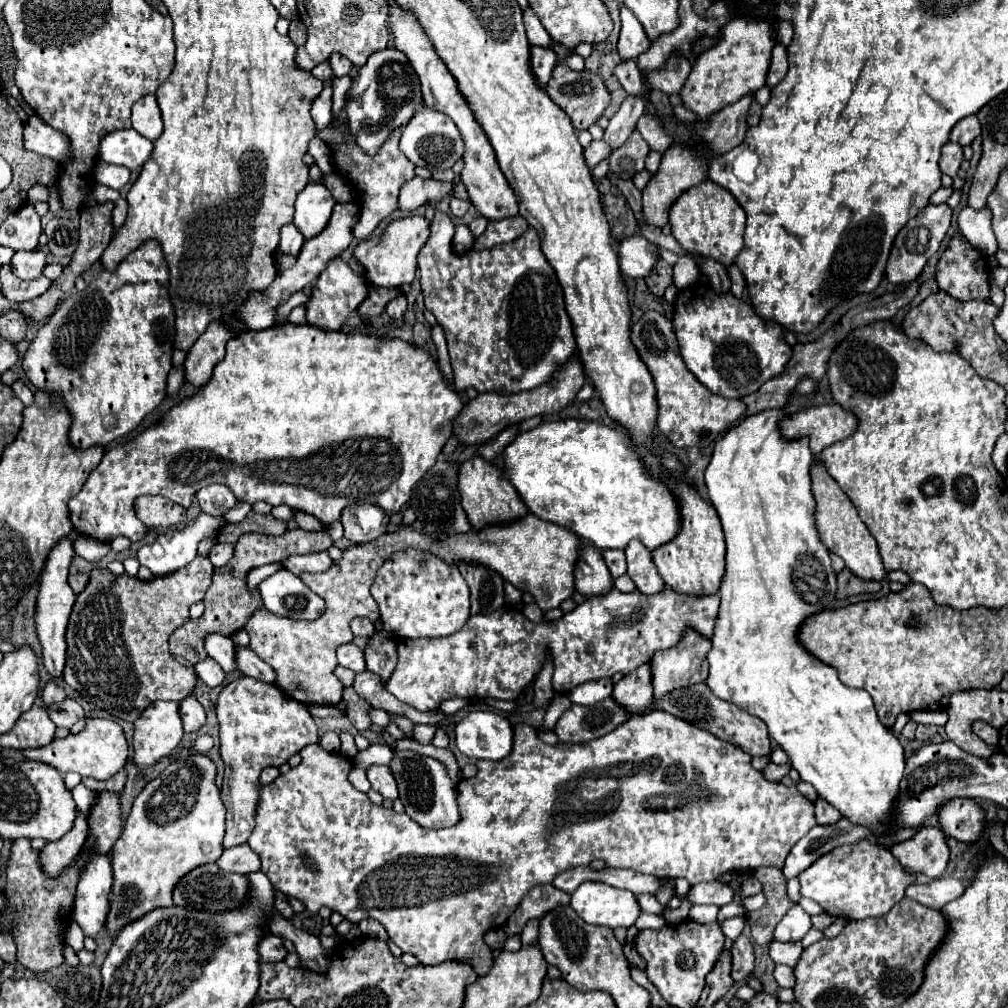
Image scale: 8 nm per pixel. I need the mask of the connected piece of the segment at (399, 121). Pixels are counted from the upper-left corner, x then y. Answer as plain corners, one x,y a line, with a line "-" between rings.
385,48
381,52
371,54
365,66
361,66
361,70
357,72
357,78
353,78
347,94
349,96
345,110
349,130
357,146
361,146
361,150
365,150
365,154
369,156
377,154
389,134
393,130
403,128
415,114
417,106
423,104
419,78
405,54
401,54
397,48

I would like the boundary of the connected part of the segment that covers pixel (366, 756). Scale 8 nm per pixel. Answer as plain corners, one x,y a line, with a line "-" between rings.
371,744
365,752
357,752
355,756
355,766
367,770
367,766
373,764
387,764
393,758
393,750
387,744

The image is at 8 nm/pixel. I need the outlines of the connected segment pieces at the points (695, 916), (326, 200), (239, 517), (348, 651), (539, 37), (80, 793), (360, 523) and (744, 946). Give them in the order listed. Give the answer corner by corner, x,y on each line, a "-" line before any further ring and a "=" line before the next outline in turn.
691,906
689,910
689,918
701,924
709,924
709,922
717,922
717,906
=
309,184
297,196
293,223
309,240
327,226
333,206
335,200
323,184
=
237,502
227,514
225,514
225,520
229,522
229,524
239,524
239,522
243,522
243,518
247,516
247,512
251,510
251,506
249,504
243,504
243,502
=
353,642
343,644
337,648
337,660
341,666
353,670
353,672
365,672
365,656
363,650
359,650
=
529,8
523,12
523,20
525,20
525,28
527,28
527,38
531,42
531,46
541,46
541,48
549,48
551,46
551,36
547,34
547,30
543,28
543,24
539,22
537,14
=
77,784
71,792
73,792
73,800
75,800
79,812
81,812
85,818
89,818
93,806
97,804
97,792
85,788
83,784
=
359,504
347,506
341,514
341,522
345,528
345,538
355,544
363,544
385,534
389,514
385,514
379,506
=
741,934
741,936
733,942
733,946
731,946
731,954
731,978
734,983
736,983
747,978
755,968
753,942
751,942
747,936

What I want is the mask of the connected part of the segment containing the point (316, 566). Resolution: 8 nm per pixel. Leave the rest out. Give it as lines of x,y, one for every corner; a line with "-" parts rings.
317,552
309,556
291,556
283,562
283,566
293,572
295,576
305,573
321,573
328,570
333,561
329,557
329,552

